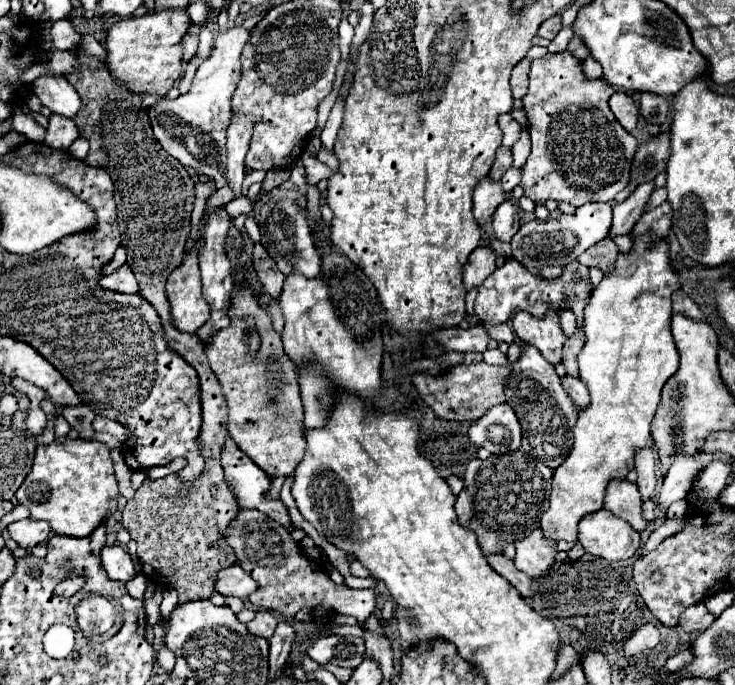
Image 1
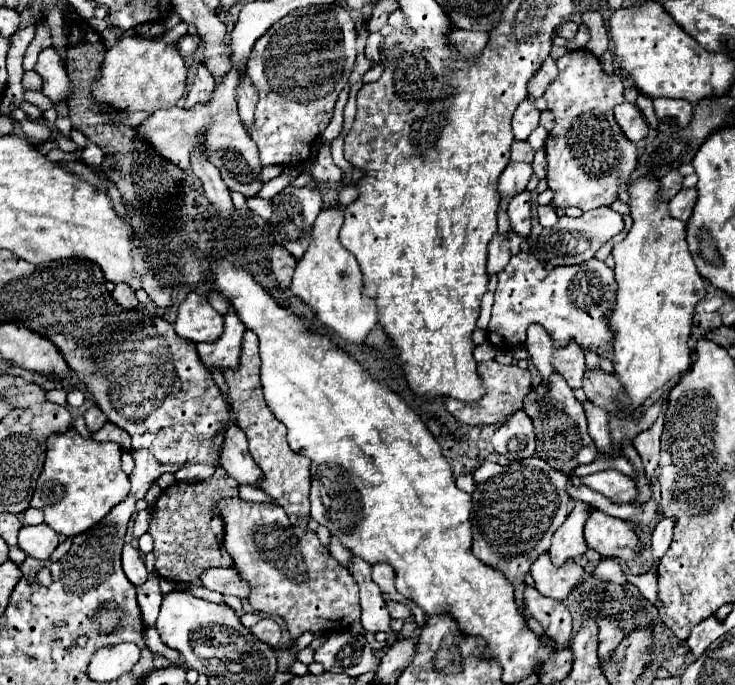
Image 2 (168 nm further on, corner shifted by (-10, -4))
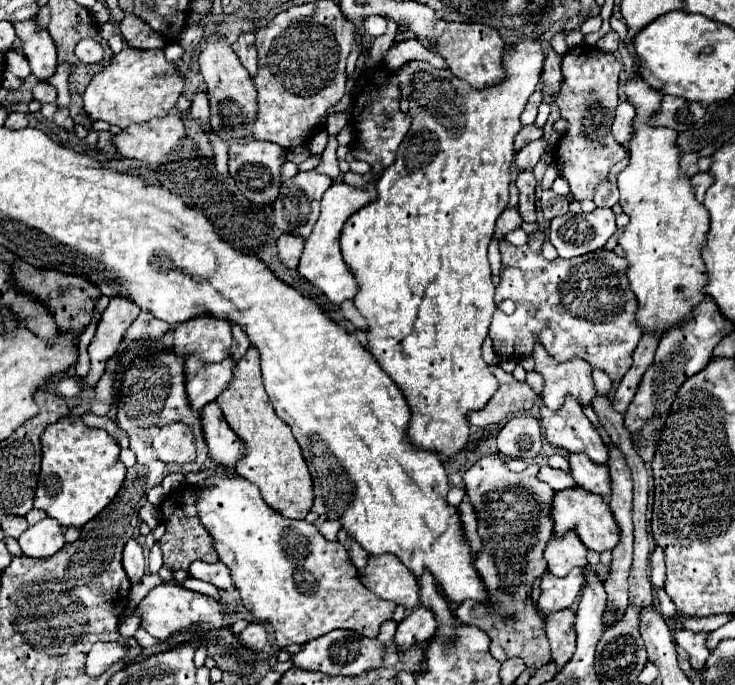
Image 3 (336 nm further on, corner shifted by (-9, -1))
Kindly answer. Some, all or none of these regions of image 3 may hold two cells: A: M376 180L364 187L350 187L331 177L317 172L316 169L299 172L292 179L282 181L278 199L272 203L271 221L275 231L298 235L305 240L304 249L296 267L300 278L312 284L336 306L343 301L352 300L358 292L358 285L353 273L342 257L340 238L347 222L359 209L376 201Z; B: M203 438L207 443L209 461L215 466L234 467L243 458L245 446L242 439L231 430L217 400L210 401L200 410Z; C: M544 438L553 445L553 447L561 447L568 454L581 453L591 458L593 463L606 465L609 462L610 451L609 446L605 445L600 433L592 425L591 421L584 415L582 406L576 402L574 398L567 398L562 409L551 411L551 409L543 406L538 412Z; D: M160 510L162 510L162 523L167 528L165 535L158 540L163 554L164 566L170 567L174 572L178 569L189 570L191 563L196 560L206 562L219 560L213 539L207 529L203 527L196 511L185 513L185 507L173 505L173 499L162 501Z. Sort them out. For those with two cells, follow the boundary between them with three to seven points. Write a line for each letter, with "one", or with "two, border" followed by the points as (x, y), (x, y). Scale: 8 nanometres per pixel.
A: two, border (335, 181), (323, 193), (319, 202), (319, 214), (305, 240)
B: one
C: one
D: one

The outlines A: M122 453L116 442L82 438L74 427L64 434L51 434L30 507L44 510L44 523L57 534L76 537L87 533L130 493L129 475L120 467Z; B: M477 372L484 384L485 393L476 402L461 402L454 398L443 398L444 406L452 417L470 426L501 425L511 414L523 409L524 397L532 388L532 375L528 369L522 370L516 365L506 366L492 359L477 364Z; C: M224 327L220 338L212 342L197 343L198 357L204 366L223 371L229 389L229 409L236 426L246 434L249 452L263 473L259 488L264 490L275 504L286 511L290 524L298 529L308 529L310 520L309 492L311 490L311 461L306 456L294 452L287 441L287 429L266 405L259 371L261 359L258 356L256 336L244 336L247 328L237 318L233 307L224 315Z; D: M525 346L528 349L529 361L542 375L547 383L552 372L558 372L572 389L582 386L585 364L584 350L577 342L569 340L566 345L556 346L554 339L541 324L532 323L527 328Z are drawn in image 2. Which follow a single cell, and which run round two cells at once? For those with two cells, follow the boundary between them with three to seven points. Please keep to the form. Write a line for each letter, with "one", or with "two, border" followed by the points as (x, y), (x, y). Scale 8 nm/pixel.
A: one
B: one
C: two, border (242, 339), (237, 365), (234, 368), (227, 368), (223, 371)
D: one

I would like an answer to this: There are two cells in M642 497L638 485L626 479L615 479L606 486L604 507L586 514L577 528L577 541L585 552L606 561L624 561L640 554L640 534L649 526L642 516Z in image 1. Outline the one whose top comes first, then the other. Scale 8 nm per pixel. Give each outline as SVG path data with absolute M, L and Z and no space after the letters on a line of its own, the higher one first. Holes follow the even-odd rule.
M615 479L606 486L604 508L626 520L639 533L650 524L642 516L642 499L637 484L626 479Z
M604 507L582 518L577 541L585 552L606 561L627 560L638 556L642 548L638 531Z

